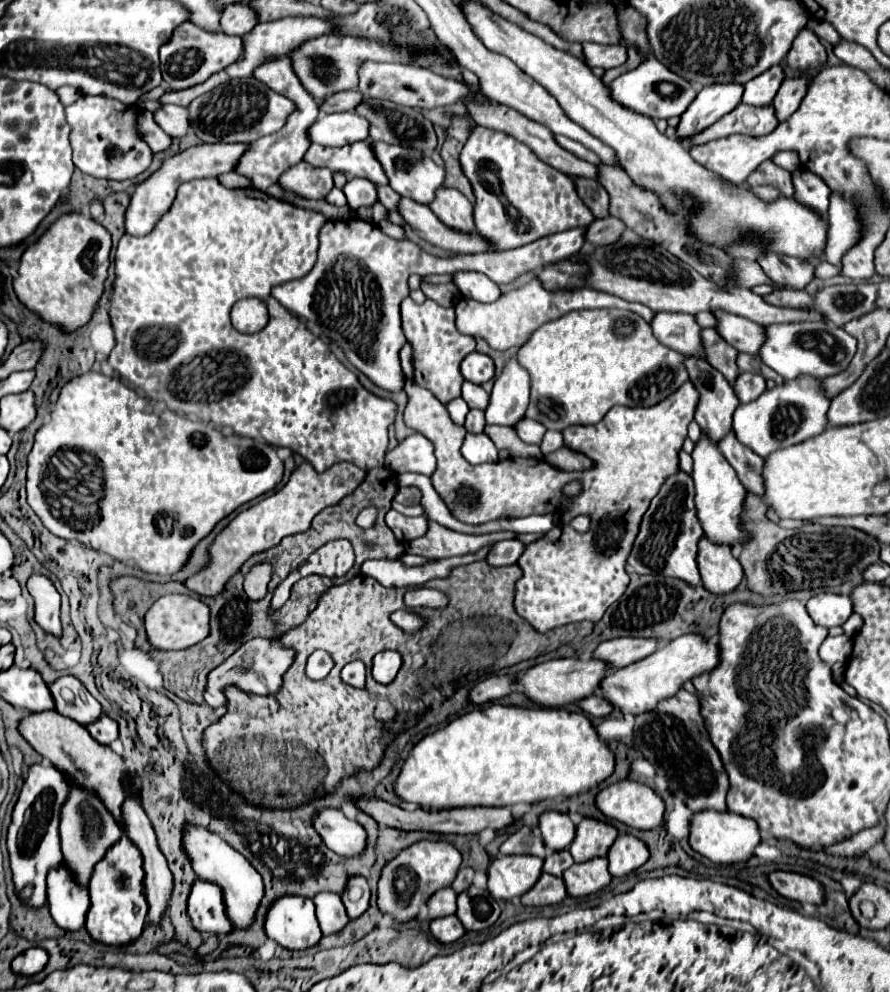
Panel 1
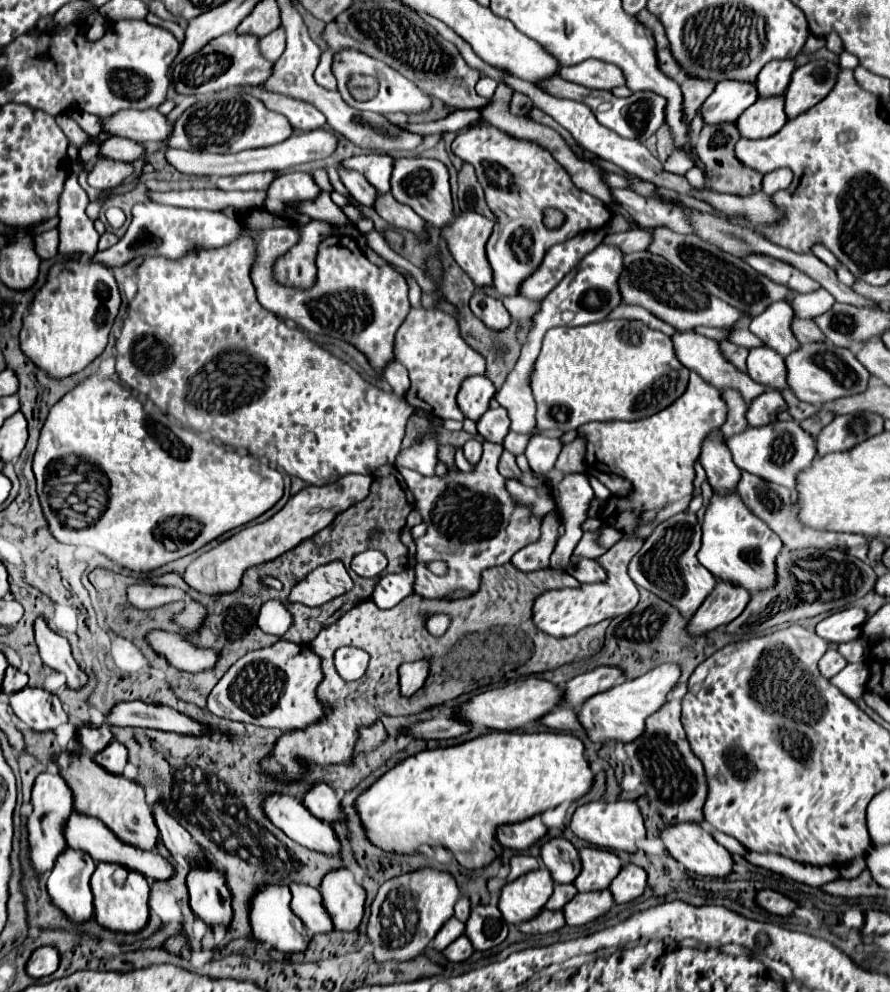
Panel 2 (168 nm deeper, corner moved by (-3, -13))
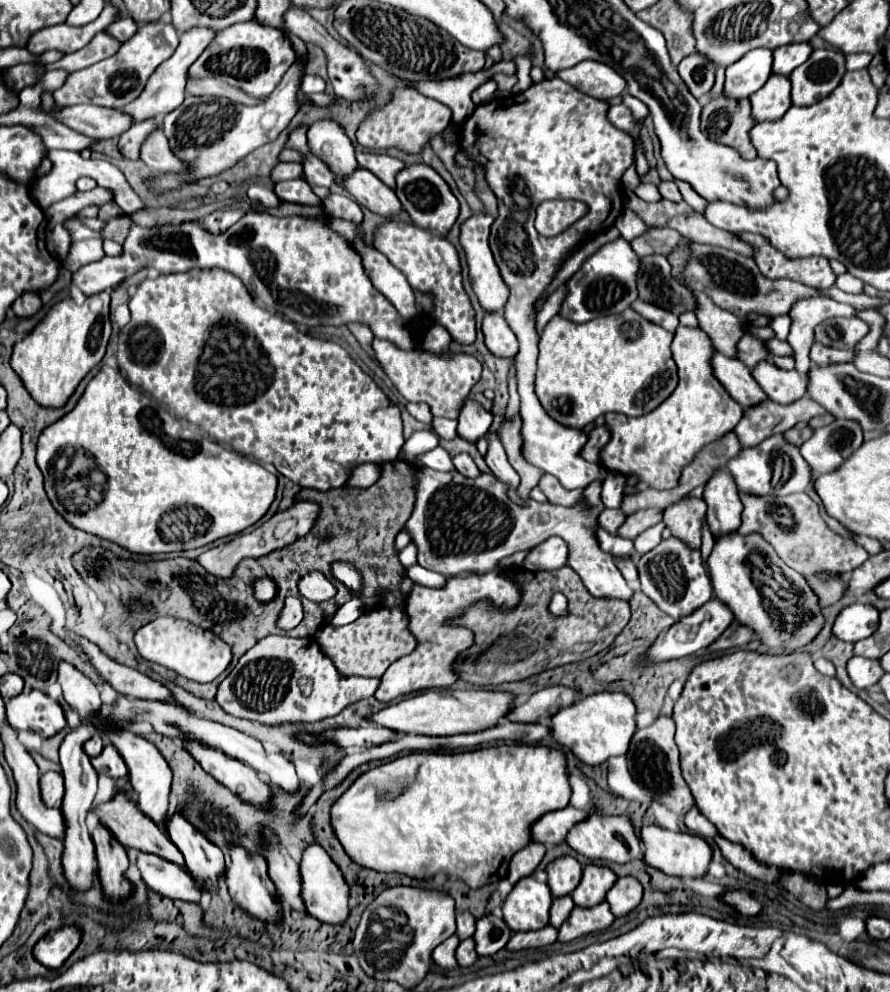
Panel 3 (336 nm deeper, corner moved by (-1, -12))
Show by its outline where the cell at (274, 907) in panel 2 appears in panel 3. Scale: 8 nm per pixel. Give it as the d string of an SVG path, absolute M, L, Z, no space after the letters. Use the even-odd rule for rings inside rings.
M232 844L230 848L230 866L224 870L224 880L232 900L244 908L248 914L258 916L260 920L278 922L280 920L280 902L276 896L276 888L268 876L266 860L262 856L252 856L252 852L244 852L244 848Z

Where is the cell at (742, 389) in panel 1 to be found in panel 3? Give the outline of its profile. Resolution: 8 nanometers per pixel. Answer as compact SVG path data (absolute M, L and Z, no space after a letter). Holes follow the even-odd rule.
M808 396L788 406L780 406L772 400L766 400L754 408L744 410L744 418L734 428L734 432L742 446L756 446L760 444L760 440L784 432L784 426L786 430L790 430L798 422L808 422L818 414L826 414L826 410Z

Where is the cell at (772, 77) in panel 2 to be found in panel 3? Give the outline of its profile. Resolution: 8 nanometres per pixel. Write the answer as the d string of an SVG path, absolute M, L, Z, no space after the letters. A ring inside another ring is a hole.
M810 42L804 44L786 44L784 48L776 48L774 50L774 66L772 72L782 74L782 76L790 76L790 72L794 68L798 68L802 62L806 62L812 54L812 46Z

